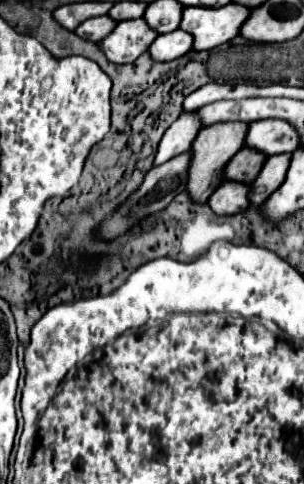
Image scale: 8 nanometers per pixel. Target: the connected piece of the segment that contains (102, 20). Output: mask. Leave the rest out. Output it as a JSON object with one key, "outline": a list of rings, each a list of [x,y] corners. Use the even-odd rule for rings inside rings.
{"outline":[[[95,16],[95,18],[89,18],[87,22],[81,22],[81,24],[75,28],[75,34],[79,34],[79,38],[83,38],[83,40],[99,42],[99,40],[103,40],[113,28],[115,28],[115,22],[111,22],[111,18],[107,18],[107,16]]]}

